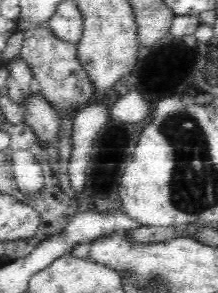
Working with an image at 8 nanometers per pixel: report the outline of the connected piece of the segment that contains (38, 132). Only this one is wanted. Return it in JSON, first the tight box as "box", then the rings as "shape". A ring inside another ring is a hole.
{"box":[21,94,60,148],"shape":[[[32,94],[21,104],[26,111],[25,124],[35,133],[40,148],[47,147],[57,140],[60,130],[60,117],[56,109],[41,94]]]}

